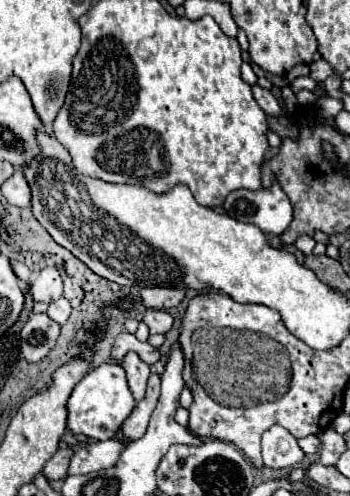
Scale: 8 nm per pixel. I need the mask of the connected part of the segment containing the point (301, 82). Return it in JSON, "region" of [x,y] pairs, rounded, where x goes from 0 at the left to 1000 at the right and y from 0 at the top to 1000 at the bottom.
{"region":[[[851,155],[834,163],[834,179],[840,183],[857,183],[857,179],[886,179],[886,183],[903,183],[909,175],[926,175],[914,167],[903,167],[891,155]]]}

